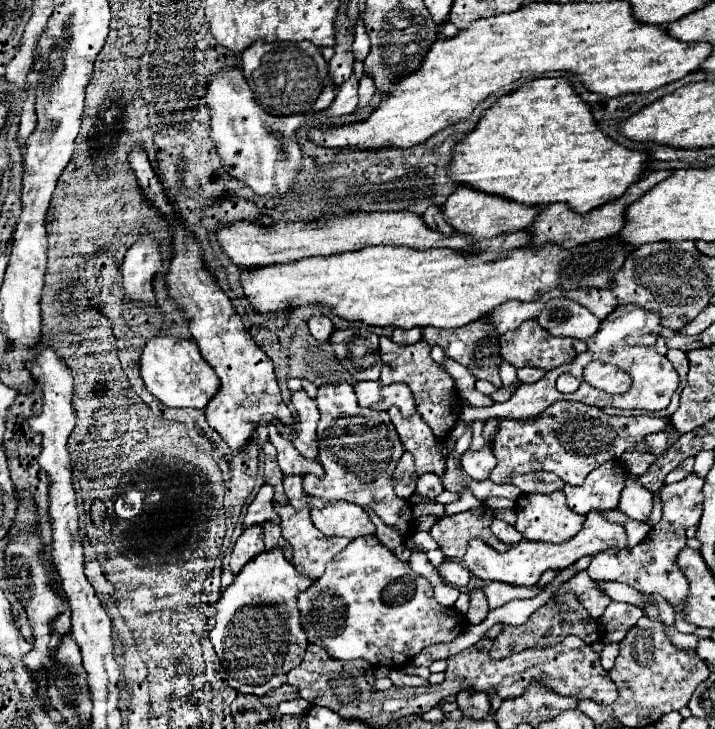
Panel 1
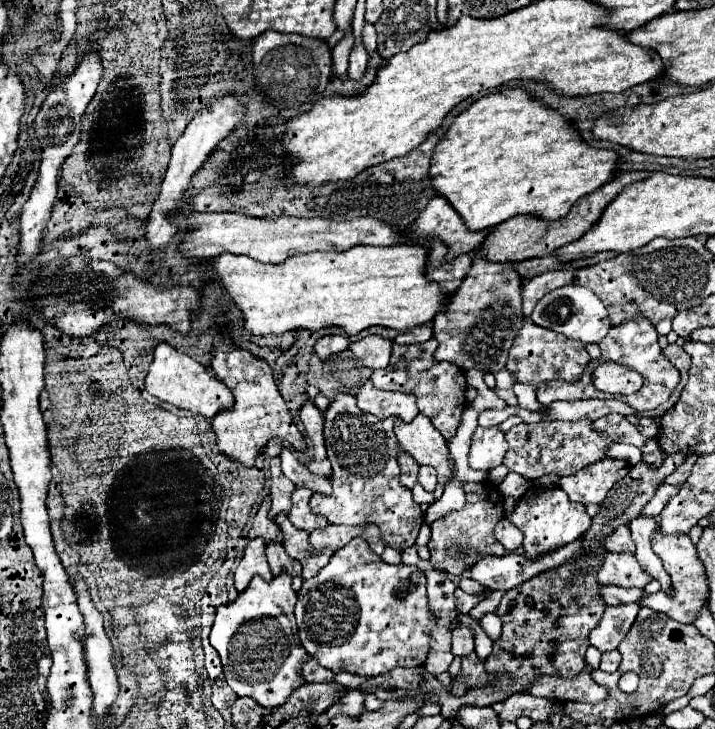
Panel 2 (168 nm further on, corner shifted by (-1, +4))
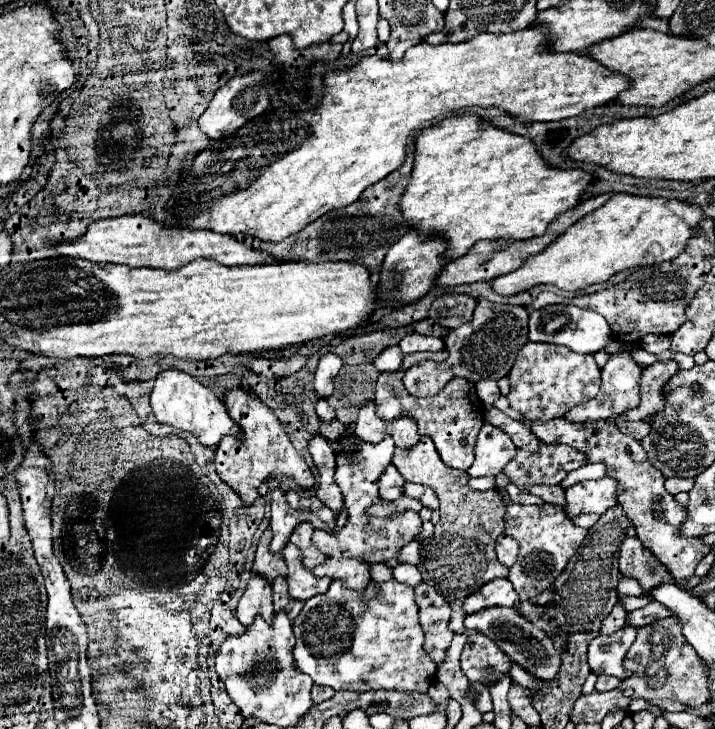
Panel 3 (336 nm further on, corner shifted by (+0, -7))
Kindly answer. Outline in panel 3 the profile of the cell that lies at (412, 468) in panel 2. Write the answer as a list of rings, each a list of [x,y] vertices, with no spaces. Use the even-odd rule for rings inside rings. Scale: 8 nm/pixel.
[[[390,464],[380,480],[378,480],[378,486],[380,486],[380,498],[382,500],[398,500],[402,496],[402,486],[404,486],[404,478],[400,476],[400,472],[396,472],[396,468]]]

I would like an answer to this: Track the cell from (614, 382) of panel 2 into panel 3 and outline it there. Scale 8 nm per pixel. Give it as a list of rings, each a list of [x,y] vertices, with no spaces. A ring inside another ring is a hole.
[[[674,360],[666,362],[654,362],[642,370],[642,384],[640,384],[640,396],[642,402],[638,408],[624,412],[626,418],[632,420],[648,420],[652,414],[656,414],[660,408],[664,408],[664,384],[676,374],[678,364]]]

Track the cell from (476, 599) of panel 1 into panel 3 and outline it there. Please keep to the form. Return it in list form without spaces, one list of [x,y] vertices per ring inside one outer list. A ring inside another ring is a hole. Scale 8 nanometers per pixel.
[[[512,664],[512,670],[510,670],[510,676],[516,684],[524,686],[524,688],[530,688],[532,692],[540,692],[540,682],[536,682],[534,676],[530,676],[526,670],[522,670],[518,664]]]

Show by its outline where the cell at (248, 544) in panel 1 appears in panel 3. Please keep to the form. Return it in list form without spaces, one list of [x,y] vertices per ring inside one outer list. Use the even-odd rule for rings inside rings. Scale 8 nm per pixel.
[[[252,576],[248,588],[238,604],[238,620],[244,626],[250,626],[256,616],[262,616],[268,624],[272,624],[272,586],[268,580],[260,580],[260,576]]]

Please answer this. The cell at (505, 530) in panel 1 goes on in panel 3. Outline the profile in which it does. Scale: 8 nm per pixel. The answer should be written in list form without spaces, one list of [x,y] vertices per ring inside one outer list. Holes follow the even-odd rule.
[[[502,534],[498,540],[496,540],[496,554],[498,554],[498,560],[504,564],[504,566],[512,566],[518,558],[518,542],[512,538],[512,536],[506,536]]]

